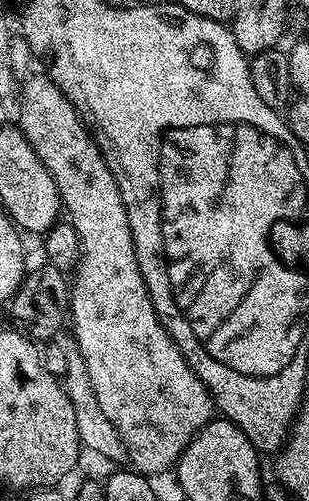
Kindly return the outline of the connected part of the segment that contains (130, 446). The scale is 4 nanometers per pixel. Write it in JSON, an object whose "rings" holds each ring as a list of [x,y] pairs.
{"rings":[[[38,73],[24,86],[22,83],[17,98],[17,125],[25,140],[29,140],[33,152],[37,152],[45,164],[49,176],[53,176],[62,205],[66,213],[67,210],[71,213],[69,222],[80,238],[79,265],[73,271],[73,281],[69,286],[69,322],[84,356],[97,401],[127,447],[130,465],[144,476],[163,474],[178,463],[196,432],[211,421],[211,393],[191,371],[185,356],[181,356],[177,344],[169,332],[165,332],[153,308],[137,264],[133,236],[129,232],[129,216],[125,216],[125,204],[121,200],[117,180],[113,172],[109,172],[102,150],[75,105],[55,87],[46,73]]]}

